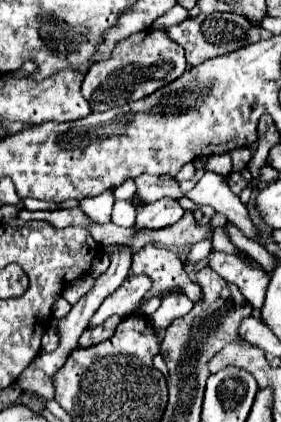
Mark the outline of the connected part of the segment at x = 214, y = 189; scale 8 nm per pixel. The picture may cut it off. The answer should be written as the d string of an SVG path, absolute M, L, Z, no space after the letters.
M204 173L204 177L198 181L198 185L180 197L188 197L196 205L208 205L214 211L224 213L228 217L228 221L234 223L246 237L250 237L250 239L258 237L256 227L248 219L246 207L242 205L240 197L230 191L224 177L220 177L216 173Z

